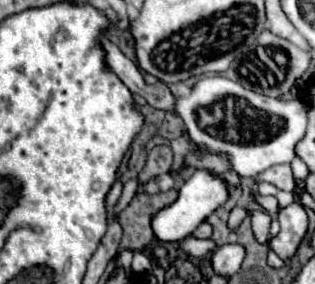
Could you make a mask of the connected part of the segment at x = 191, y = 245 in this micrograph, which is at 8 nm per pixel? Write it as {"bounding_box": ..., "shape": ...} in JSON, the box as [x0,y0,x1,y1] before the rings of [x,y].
{"bounding_box":[180,236,216,258],"shape":[[[194,236],[184,238],[180,244],[182,244],[182,250],[192,258],[204,258],[206,254],[210,254],[216,248],[214,240],[200,240],[200,238],[194,238]]]}

